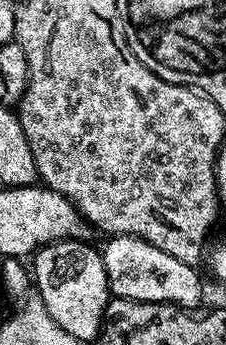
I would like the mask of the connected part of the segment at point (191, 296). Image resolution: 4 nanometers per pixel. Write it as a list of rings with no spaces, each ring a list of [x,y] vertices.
[[[112,235],[105,241],[108,242],[102,245],[102,256],[108,276],[108,292],[113,298],[167,301],[169,305],[179,305],[189,311],[199,310],[203,306],[200,304],[204,301],[204,285],[193,266],[182,263],[182,259],[174,259],[174,255],[166,255],[166,251],[158,251],[158,247],[140,237]]]

